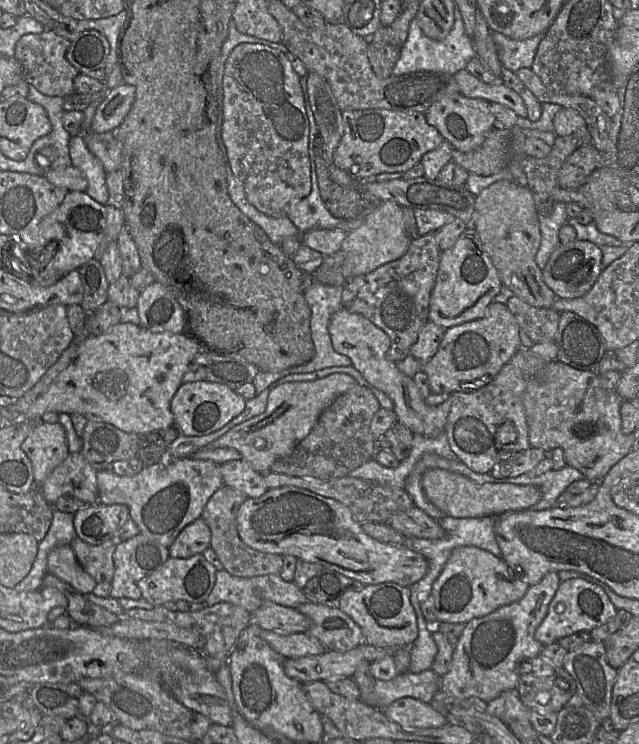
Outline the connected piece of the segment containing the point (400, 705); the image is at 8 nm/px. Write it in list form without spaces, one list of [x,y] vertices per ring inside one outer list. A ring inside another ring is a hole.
[[[411,697],[394,701],[383,712],[388,719],[404,728],[440,728],[449,723],[448,717],[430,703]]]

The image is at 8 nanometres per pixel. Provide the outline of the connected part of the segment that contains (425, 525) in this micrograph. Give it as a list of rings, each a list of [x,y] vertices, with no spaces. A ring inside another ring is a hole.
[[[416,506],[409,510],[394,514],[388,520],[388,525],[401,533],[406,539],[413,537],[441,539],[446,535],[439,520],[430,517]]]

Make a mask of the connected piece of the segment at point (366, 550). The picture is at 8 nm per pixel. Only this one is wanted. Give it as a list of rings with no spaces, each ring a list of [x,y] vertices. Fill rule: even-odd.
[[[283,486],[268,489],[259,498],[247,498],[237,513],[237,528],[240,538],[249,547],[271,554],[292,555],[297,559],[321,564],[364,585],[393,582],[402,587],[411,587],[428,571],[428,561],[409,545],[382,543],[370,537],[355,520],[350,509],[343,503],[321,496],[306,488]]]

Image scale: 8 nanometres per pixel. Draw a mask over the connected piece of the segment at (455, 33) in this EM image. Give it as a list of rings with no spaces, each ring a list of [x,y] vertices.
[[[456,4],[454,18],[454,25],[449,34],[442,40],[433,40],[423,33],[415,17],[410,23],[408,37],[401,48],[400,57],[393,68],[392,75],[402,75],[415,71],[454,75],[459,70],[465,69],[468,62],[477,56],[477,53],[471,38],[466,33]]]

